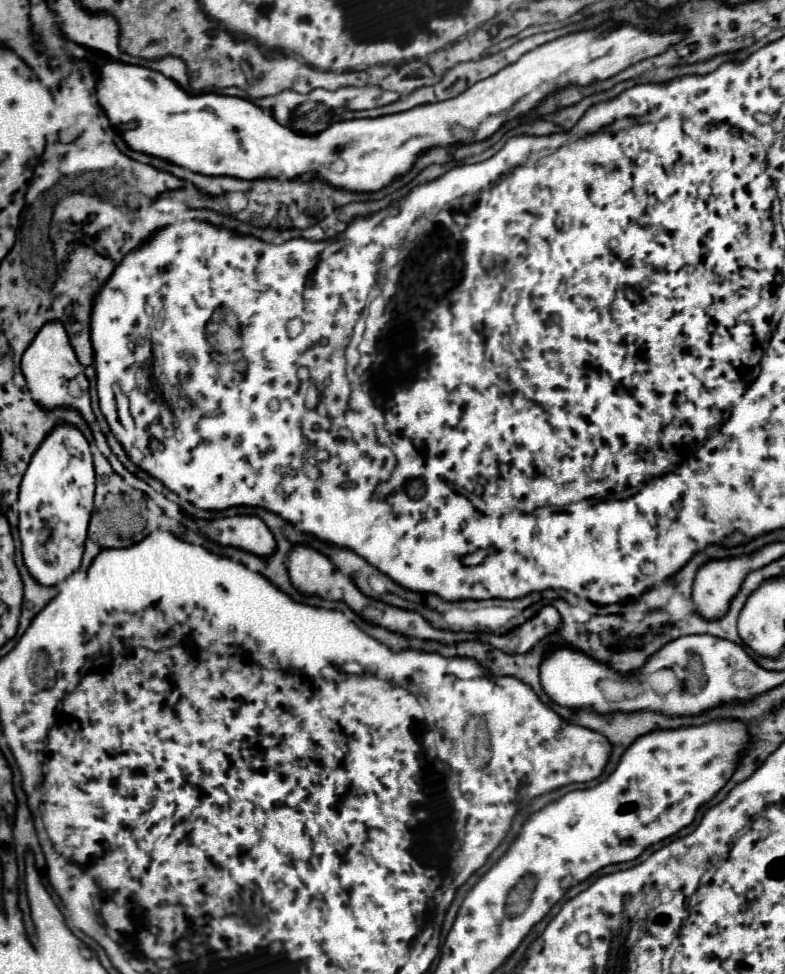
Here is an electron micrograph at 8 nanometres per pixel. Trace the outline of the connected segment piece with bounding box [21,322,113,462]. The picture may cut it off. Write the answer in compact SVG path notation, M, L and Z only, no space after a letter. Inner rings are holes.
M47 322L41 332L37 334L37 338L31 342L31 346L25 350L23 354L23 360L21 360L21 370L23 370L23 376L27 380L27 390L29 394L33 396L33 400L45 408L45 410L53 410L53 408L73 408L77 410L89 424L91 432L93 432L93 438L95 438L95 444L97 448L101 450L101 454L113 462L113 454L109 454L109 444L105 442L105 436L103 432L99 430L99 424L95 420L95 414L91 410L91 398L89 398L89 380L85 376L85 368L83 364L77 360L71 344L69 344L69 338L65 334L65 328L61 326L61 322ZM71 382L75 382L79 388L81 388L81 396L71 396Z

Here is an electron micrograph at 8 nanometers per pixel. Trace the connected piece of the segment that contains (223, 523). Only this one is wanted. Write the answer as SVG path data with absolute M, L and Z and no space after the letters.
M257 516L213 520L213 540L221 546L233 546L261 558L271 556L277 546L271 530Z

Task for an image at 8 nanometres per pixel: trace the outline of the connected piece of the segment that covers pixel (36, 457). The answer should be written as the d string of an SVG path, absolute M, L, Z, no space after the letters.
M57 426L33 454L17 502L23 560L39 584L57 586L79 570L93 494L95 470L85 436L73 426Z

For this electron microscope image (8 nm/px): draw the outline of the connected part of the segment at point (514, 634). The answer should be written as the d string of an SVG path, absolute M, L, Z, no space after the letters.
M545 606L535 618L525 622L523 626L511 630L505 636L495 634L477 634L477 640L483 644L491 644L493 648L505 654L527 654L539 640L557 632L561 626L561 616L553 606Z

